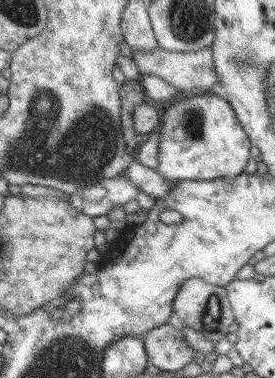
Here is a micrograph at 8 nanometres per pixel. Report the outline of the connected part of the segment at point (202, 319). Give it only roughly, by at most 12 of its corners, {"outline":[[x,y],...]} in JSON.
{"outline":[[197,278],[177,289],[172,312],[216,342],[234,322],[226,290]]}

